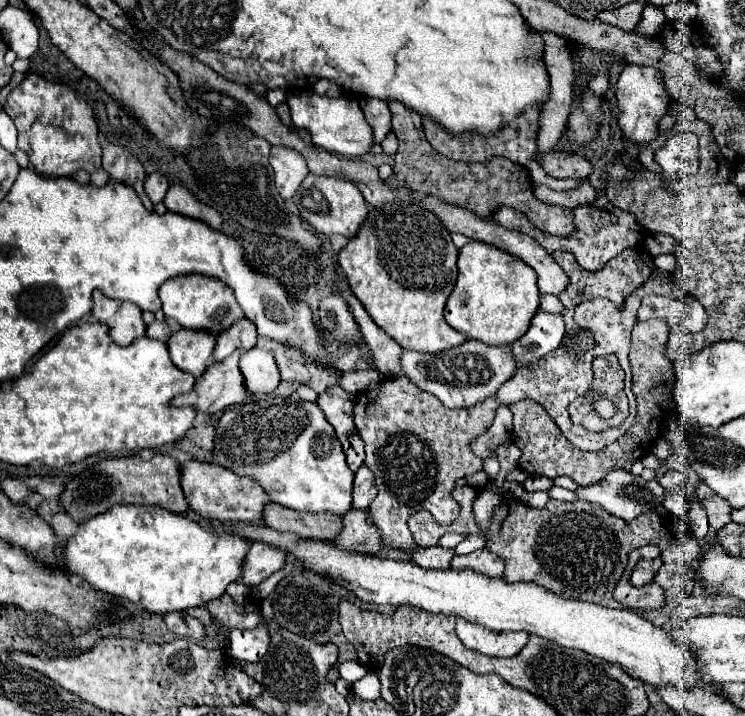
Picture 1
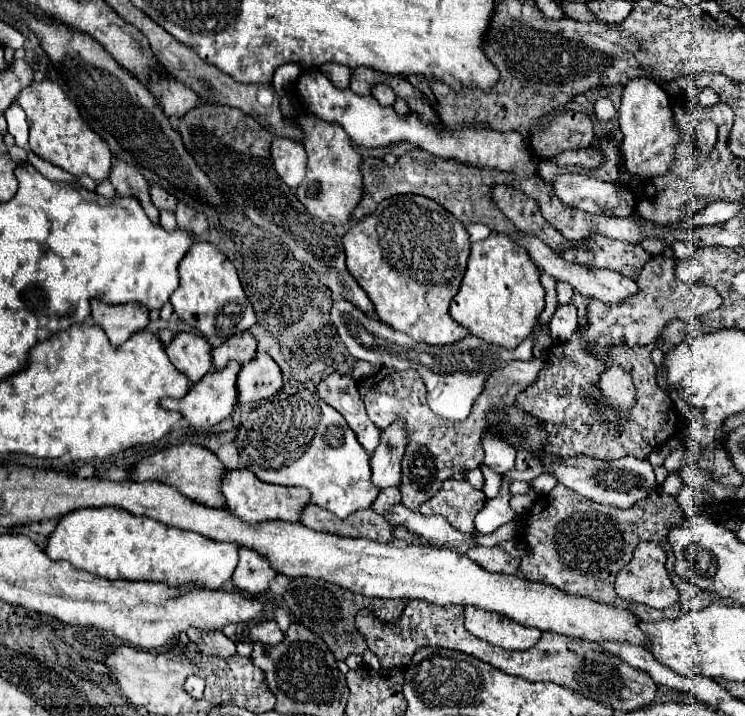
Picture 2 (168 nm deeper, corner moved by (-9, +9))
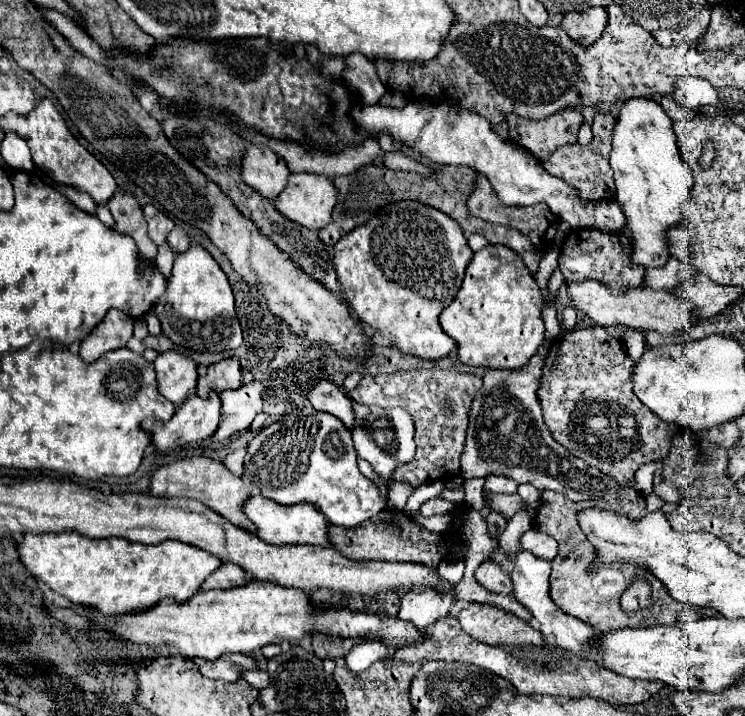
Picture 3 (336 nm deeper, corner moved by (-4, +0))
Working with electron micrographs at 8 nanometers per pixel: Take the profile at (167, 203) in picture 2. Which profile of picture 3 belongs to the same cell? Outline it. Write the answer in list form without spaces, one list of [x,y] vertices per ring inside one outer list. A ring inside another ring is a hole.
[[[152,204],[144,206],[144,214],[146,214],[146,220],[148,220],[148,236],[152,236],[152,240],[158,246],[164,244],[166,236],[174,228],[174,222],[166,214],[162,214],[160,210],[156,210]]]

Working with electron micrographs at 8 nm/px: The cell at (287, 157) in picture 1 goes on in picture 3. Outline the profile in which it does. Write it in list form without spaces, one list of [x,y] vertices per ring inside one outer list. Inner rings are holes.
[[[248,144],[242,176],[252,188],[264,194],[264,198],[276,198],[288,186],[290,168],[286,160],[268,146]]]

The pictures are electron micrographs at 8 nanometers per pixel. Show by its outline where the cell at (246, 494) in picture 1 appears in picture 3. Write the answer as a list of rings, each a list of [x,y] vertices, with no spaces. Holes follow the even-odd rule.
[[[260,494],[250,496],[244,502],[244,514],[252,520],[252,524],[256,526],[256,536],[262,538],[268,544],[316,544],[316,546],[330,546],[326,540],[326,520],[324,516],[320,516],[320,512],[312,506],[312,504],[294,504],[294,506],[282,506],[276,504],[274,500],[268,500]]]

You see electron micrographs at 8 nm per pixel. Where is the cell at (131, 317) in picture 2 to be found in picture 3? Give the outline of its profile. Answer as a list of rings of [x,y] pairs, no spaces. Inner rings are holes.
[[[110,310],[106,318],[82,340],[80,356],[88,362],[96,362],[110,350],[126,346],[132,338],[134,320],[122,310]]]

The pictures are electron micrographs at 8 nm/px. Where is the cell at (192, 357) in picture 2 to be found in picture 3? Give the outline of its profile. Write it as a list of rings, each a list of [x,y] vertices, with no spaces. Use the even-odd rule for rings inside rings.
[[[176,350],[162,352],[154,362],[158,374],[158,390],[180,406],[192,392],[196,392],[198,366],[192,358],[182,356]]]

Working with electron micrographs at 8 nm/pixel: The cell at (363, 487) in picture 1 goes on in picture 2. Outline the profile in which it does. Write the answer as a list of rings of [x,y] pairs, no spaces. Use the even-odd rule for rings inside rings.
[[[401,421],[391,423],[381,431],[379,447],[371,455],[373,483],[377,487],[391,487],[401,483],[401,459],[407,447],[407,431]]]

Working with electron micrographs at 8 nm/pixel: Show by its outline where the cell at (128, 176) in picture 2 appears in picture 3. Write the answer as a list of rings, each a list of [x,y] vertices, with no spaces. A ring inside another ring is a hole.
[[[118,190],[110,200],[108,200],[108,208],[116,220],[116,230],[130,234],[138,248],[142,258],[154,260],[156,258],[156,244],[152,244],[150,236],[148,236],[148,224],[142,212],[142,206],[138,204],[138,200],[124,190]]]

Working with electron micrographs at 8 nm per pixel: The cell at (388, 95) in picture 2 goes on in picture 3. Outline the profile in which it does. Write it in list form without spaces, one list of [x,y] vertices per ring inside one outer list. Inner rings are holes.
[[[348,56],[344,78],[364,104],[378,104],[386,94],[386,86],[376,76],[376,66],[364,56]]]

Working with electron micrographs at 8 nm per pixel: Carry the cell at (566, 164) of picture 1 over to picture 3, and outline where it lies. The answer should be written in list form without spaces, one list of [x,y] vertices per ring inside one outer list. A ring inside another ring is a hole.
[[[568,108],[542,120],[508,116],[510,138],[516,144],[528,148],[538,160],[544,160],[564,144],[578,142],[578,128],[582,122],[582,114],[576,108]]]

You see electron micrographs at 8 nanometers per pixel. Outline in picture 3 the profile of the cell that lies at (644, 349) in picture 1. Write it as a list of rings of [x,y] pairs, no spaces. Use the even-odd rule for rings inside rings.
[[[602,326],[578,328],[564,334],[550,348],[548,358],[544,360],[538,400],[542,406],[544,424],[550,428],[554,440],[558,440],[568,452],[582,458],[586,464],[600,468],[600,472],[610,474],[618,480],[630,480],[634,472],[652,460],[660,460],[670,452],[672,438],[678,430],[676,424],[660,420],[648,406],[640,404],[632,392],[634,360],[626,354],[620,340],[610,338]]]

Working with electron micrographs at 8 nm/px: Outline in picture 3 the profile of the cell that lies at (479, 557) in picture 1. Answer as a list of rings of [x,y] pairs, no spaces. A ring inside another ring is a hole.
[[[482,562],[476,572],[474,578],[490,592],[498,592],[498,594],[510,594],[512,592],[512,580],[506,572],[500,572],[500,568],[496,568],[496,564],[490,562]]]

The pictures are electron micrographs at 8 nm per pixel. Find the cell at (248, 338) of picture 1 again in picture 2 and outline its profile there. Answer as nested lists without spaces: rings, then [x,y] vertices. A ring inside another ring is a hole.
[[[239,333],[213,351],[213,367],[217,371],[225,369],[229,361],[237,361],[239,365],[245,365],[255,359],[255,349],[257,349],[257,341],[253,339],[253,335]]]

